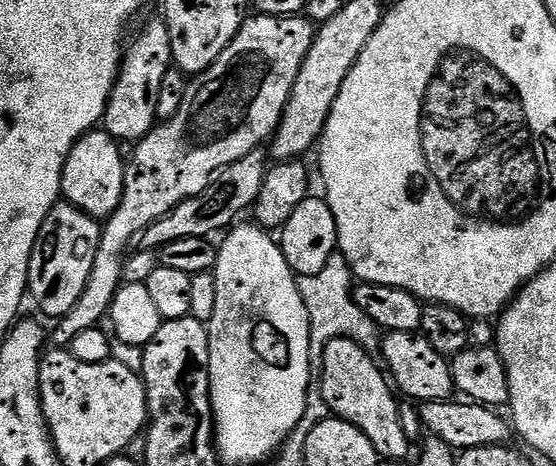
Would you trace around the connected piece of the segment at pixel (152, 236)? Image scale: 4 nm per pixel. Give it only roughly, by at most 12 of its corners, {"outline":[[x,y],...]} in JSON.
{"outline":[[264,148],[223,167],[139,238],[160,251],[212,238],[252,210],[267,172]]}

